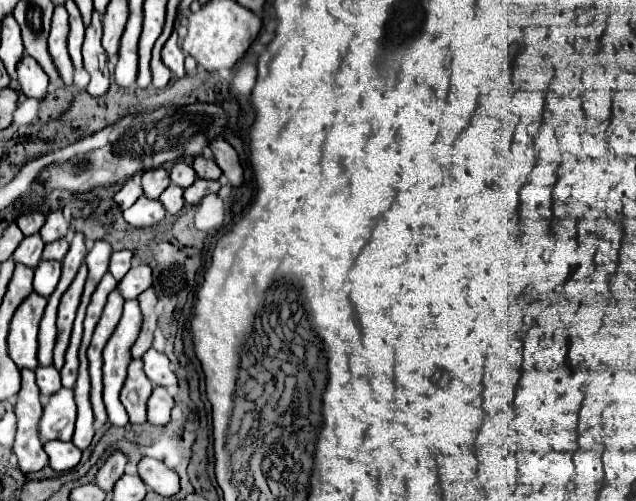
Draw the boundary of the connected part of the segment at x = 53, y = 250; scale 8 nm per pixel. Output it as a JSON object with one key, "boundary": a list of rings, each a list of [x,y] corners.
{"boundary":[[[62,237],[62,239],[56,239],[54,243],[48,243],[48,245],[44,247],[42,259],[58,259],[58,261],[60,261],[66,253],[68,253],[68,239]]]}

